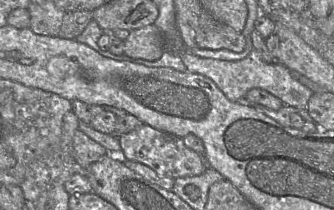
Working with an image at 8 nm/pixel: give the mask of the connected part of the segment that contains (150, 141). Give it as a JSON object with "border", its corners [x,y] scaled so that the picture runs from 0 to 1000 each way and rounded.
{"border":[[[440,590],[356,652],[362,714],[374,762],[425,776],[461,810],[482,843],[539,848],[596,838],[614,819],[623,786],[614,738],[599,738],[563,705],[548,662],[470,619]]]}

